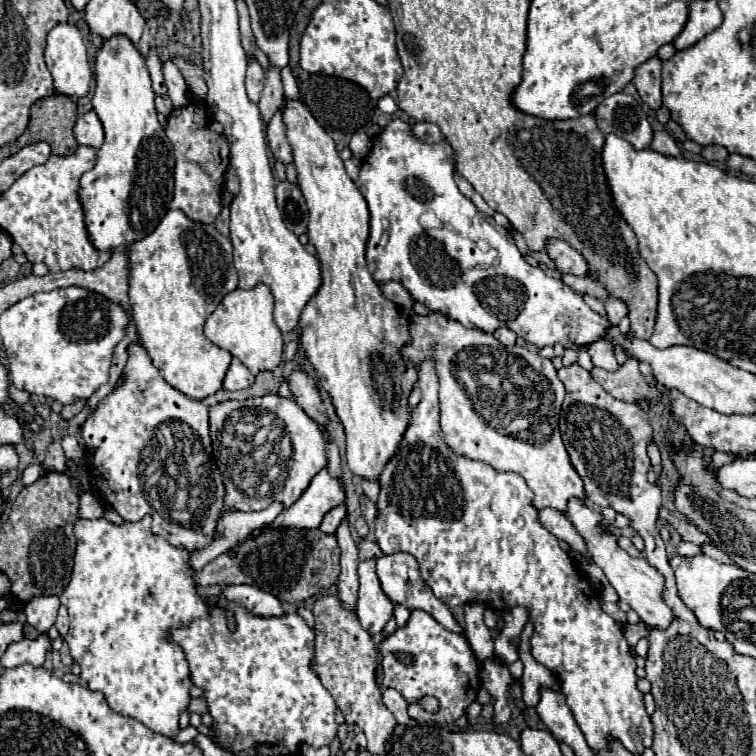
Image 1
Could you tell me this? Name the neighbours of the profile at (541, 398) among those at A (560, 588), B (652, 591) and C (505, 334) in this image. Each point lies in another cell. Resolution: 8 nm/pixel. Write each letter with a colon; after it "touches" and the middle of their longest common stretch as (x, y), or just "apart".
A: touches (469, 457)
B: touches (570, 498)
C: touches (500, 341)

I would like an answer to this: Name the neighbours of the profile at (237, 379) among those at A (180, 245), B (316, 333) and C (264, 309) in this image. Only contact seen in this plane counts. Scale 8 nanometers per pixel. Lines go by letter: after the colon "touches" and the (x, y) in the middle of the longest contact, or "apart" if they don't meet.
A: touches (226, 372)
B: apart
C: touches (244, 364)

